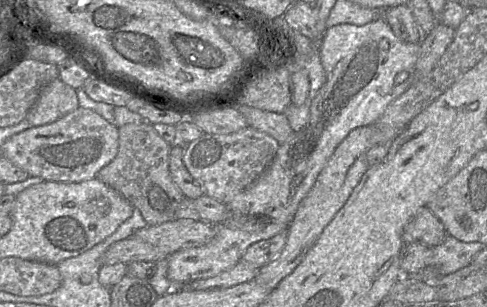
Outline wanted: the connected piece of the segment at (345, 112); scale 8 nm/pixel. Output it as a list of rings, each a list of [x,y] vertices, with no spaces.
[[[380,16],[361,26],[344,23],[327,28],[319,42],[326,81],[311,101],[308,122],[280,144],[273,161],[265,171],[248,188],[227,203],[229,216],[226,220],[215,224],[215,236],[211,241],[199,247],[176,251],[166,258],[167,275],[173,288],[186,287],[195,280],[211,278],[227,271],[241,260],[250,245],[287,232],[300,202],[310,192],[338,145],[352,130],[373,124],[387,106],[413,83],[416,78],[415,66],[419,49],[419,43],[399,39]]]

